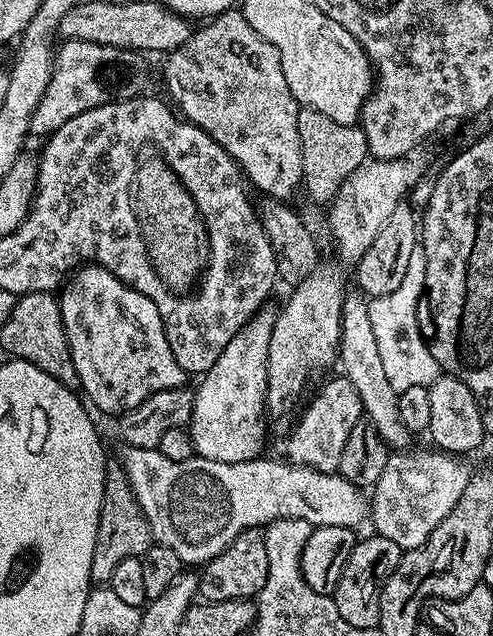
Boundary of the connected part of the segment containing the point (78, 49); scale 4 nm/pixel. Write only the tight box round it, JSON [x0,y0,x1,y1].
[30,40,150,136]

